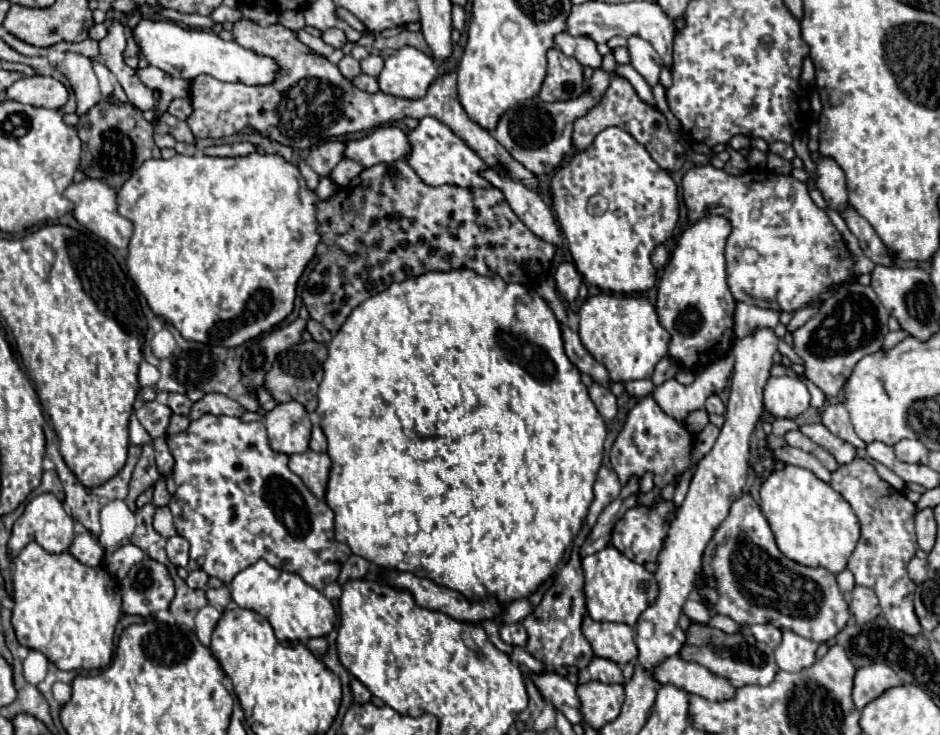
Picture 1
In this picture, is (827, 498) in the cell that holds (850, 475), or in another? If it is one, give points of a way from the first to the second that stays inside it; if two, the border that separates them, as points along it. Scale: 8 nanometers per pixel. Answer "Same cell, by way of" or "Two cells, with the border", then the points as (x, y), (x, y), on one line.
Two cells, with the border (830, 484), (851, 505), (861, 525), (861, 537), (859, 542), (857, 542), (855, 550), (849, 556), (847, 569)

